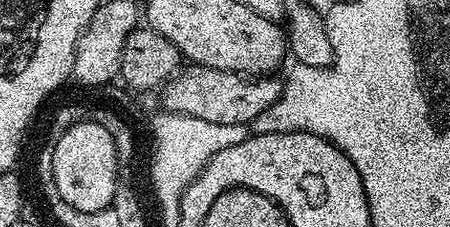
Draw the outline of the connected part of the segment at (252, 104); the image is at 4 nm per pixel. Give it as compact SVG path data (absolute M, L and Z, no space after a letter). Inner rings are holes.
M188 65L172 76L162 88L165 111L177 111L180 115L202 117L218 125L243 123L250 125L262 109L270 109L278 101L282 90L281 80L276 77L253 77L239 71L223 71L213 67Z

